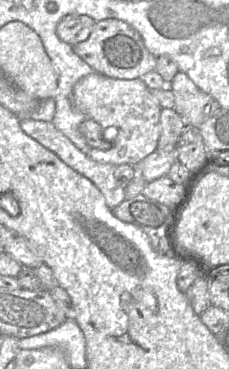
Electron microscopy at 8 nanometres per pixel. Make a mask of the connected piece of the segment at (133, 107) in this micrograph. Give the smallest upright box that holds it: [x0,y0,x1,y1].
[71,72,161,166]

